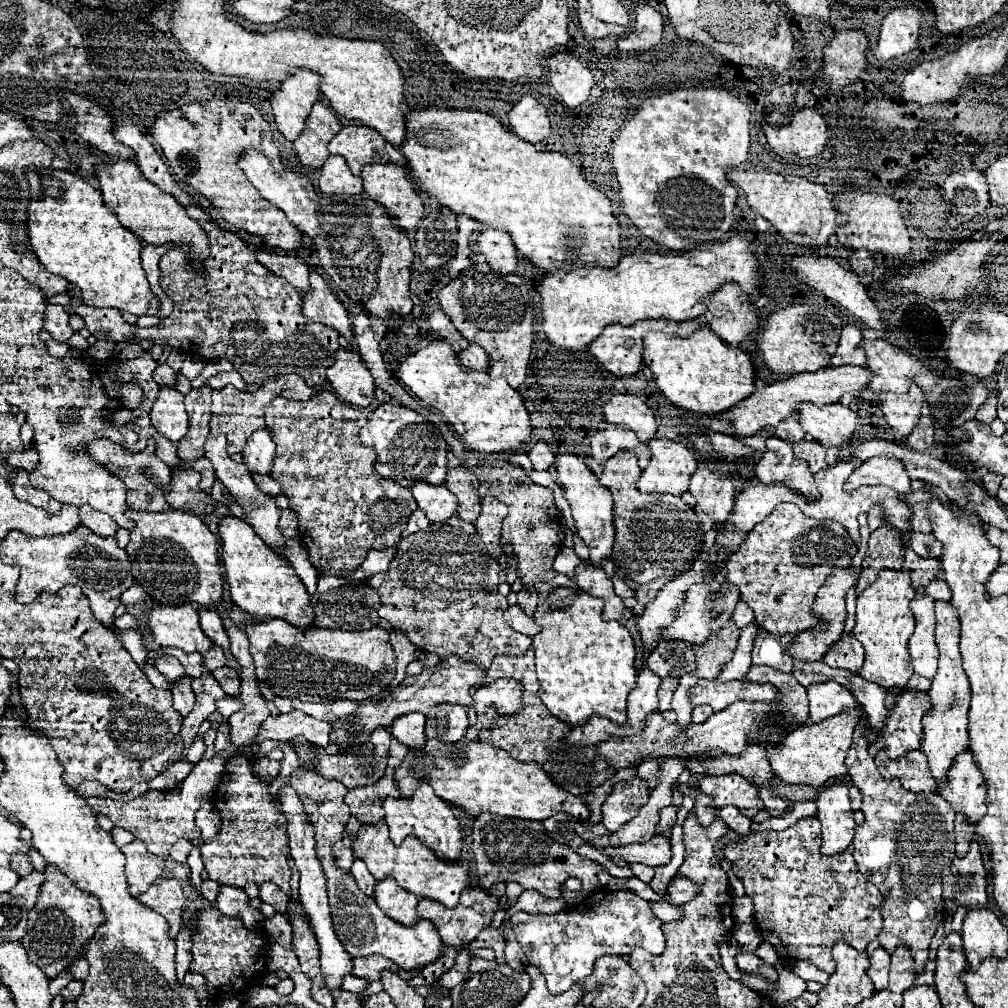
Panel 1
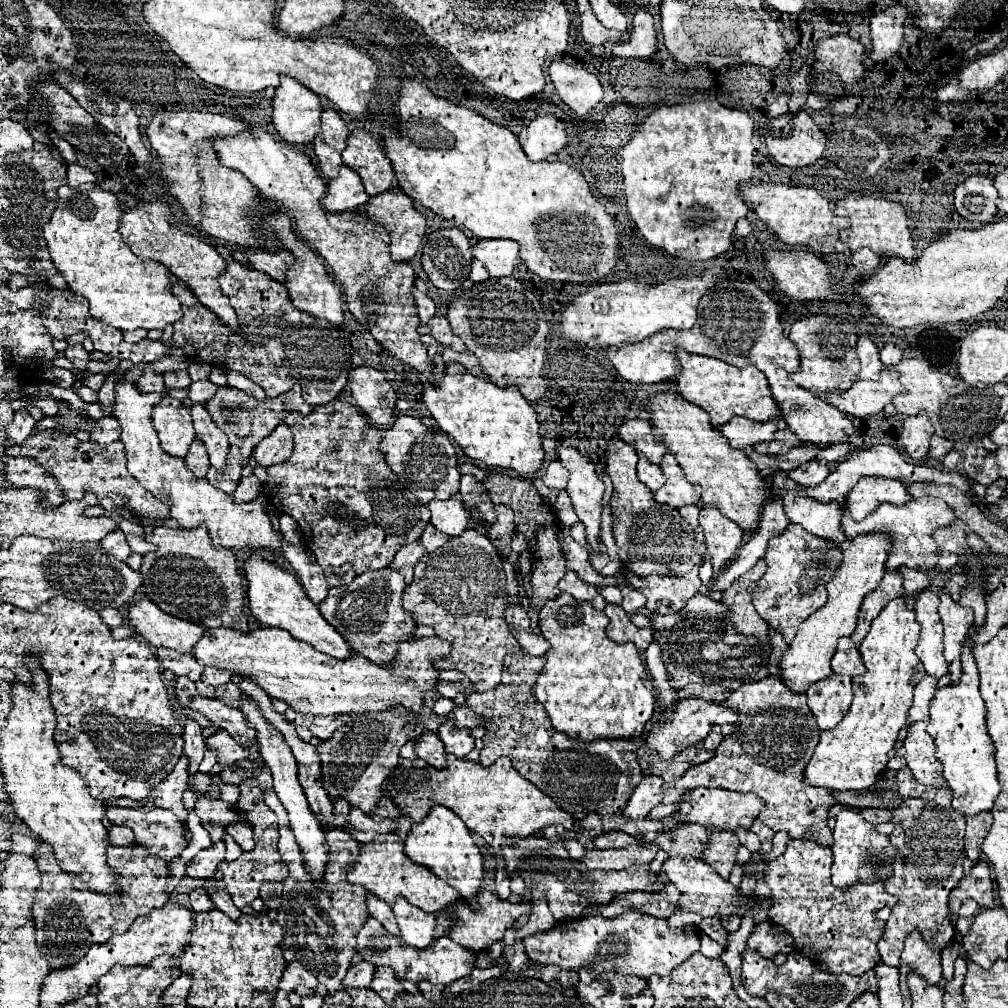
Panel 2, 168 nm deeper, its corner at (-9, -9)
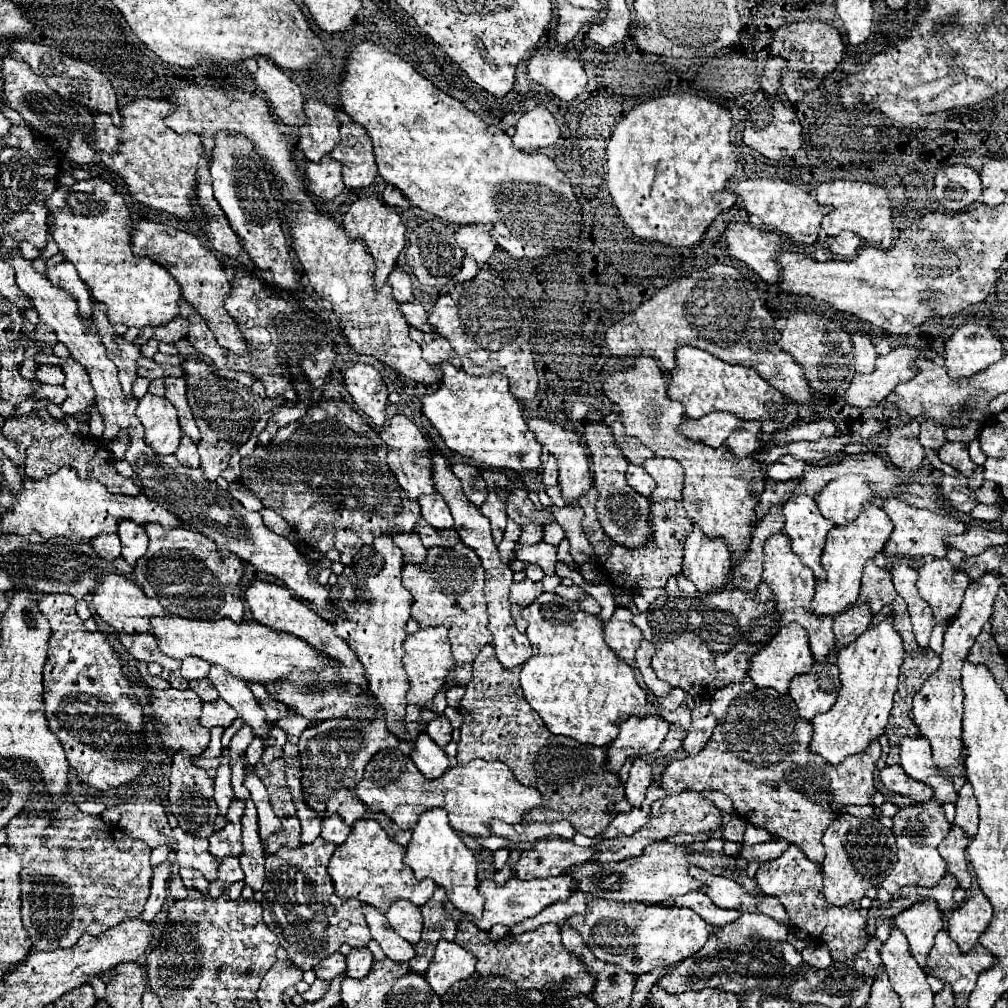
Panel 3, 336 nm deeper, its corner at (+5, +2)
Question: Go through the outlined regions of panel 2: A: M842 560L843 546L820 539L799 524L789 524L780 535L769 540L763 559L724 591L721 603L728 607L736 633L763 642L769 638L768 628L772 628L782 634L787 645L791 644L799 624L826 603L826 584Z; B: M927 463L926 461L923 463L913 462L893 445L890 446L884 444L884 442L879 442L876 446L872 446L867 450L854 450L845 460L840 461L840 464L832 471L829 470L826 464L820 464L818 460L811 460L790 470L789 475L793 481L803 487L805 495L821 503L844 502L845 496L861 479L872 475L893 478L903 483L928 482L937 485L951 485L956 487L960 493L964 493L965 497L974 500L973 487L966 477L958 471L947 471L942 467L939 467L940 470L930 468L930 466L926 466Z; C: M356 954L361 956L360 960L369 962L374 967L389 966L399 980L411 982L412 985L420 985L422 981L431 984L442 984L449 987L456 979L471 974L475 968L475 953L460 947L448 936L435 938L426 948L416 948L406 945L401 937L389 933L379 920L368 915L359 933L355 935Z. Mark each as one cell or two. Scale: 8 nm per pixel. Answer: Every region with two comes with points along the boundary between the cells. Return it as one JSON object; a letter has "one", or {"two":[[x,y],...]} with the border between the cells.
{"A":{"two":[[763,558],[764,571],[749,590],[749,594],[753,608],[769,627]]},"B":{"two":[[830,471],[816,485],[803,487]]},"C":"one"}

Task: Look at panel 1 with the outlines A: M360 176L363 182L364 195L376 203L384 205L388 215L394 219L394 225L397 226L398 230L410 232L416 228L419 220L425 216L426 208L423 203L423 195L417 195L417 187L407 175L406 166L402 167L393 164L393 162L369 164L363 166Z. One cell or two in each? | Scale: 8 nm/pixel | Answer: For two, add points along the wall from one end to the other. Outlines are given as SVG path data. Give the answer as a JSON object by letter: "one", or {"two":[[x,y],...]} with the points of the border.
{"A":"one"}

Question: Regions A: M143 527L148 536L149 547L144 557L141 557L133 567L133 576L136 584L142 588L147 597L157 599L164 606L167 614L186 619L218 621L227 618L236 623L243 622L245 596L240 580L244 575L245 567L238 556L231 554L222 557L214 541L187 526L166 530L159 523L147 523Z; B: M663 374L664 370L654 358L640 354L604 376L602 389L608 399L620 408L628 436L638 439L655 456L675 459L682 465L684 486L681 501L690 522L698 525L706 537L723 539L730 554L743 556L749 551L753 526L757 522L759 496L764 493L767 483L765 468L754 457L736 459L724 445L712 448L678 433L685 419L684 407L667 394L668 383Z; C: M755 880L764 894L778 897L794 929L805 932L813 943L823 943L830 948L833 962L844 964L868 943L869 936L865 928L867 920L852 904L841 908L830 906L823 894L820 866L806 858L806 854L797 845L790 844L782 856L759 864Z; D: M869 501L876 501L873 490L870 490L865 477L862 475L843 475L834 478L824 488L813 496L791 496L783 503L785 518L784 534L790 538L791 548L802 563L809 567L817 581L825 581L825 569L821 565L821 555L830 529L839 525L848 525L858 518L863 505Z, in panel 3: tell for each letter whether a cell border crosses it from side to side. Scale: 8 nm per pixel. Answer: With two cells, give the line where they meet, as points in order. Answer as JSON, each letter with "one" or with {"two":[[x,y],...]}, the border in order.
{"A":"one","B":"one","C":"one","D":{"two":[[814,498],[813,500],[819,512],[829,518],[835,525]]}}

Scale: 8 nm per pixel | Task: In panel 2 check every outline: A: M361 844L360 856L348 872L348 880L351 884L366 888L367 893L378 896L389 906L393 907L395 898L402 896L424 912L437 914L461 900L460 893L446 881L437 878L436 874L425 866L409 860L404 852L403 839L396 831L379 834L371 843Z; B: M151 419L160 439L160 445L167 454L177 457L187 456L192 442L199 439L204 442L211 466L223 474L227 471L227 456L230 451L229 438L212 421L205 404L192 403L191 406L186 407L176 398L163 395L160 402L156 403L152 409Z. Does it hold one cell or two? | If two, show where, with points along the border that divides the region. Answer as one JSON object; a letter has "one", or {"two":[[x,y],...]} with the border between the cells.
{"A":"one","B":{"two":[[189,406],[192,427],[197,438]]}}

